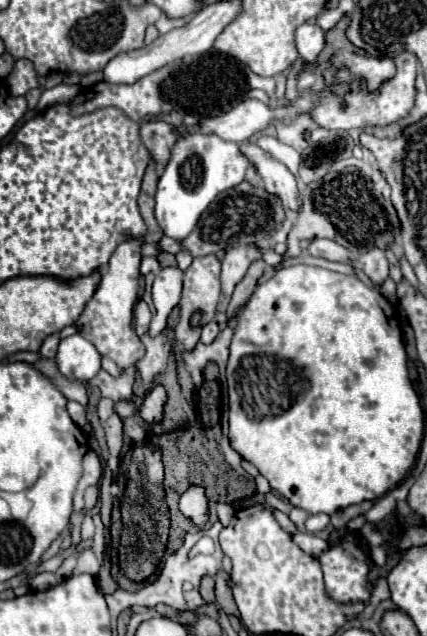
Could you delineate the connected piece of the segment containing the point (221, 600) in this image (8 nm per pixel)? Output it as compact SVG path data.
M219 570L217 572L217 578L215 578L217 586L215 586L215 596L217 596L217 606L229 614L229 616L239 616L237 612L237 606L233 602L233 594L231 594L231 588L229 588L229 574Z

